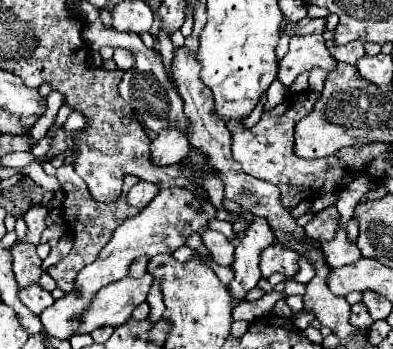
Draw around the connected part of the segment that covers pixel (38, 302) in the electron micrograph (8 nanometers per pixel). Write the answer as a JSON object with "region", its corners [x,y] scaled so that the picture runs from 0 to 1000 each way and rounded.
{"region":[[[87,811],[66,828],[51,828],[51,857],[92,903],[102,903],[117,880],[127,880],[137,868],[137,851],[122,834],[112,834],[97,811]]]}

